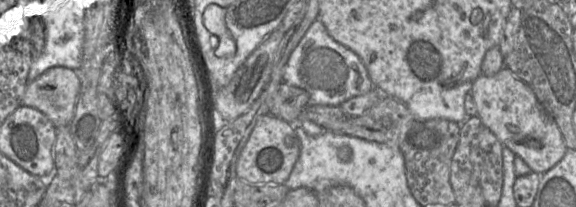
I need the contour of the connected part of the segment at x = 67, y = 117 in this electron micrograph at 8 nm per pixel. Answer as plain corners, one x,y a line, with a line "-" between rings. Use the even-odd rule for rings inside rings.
54,66
27,84
22,104
41,111
56,128
69,126
80,87
77,70

